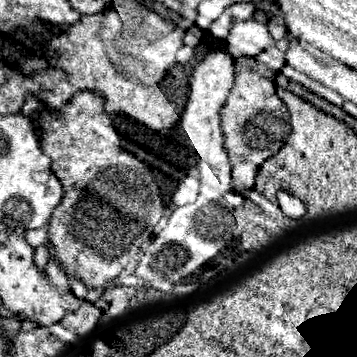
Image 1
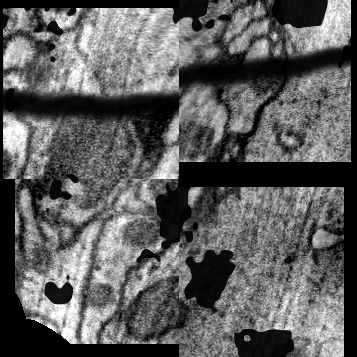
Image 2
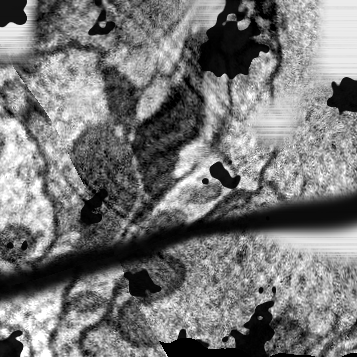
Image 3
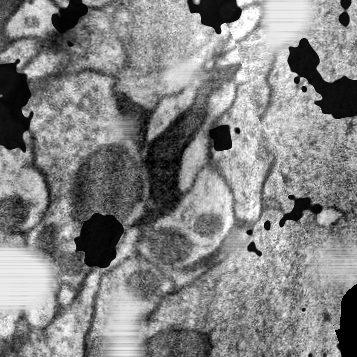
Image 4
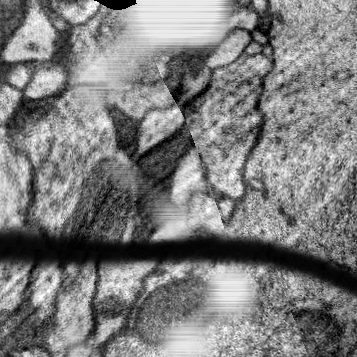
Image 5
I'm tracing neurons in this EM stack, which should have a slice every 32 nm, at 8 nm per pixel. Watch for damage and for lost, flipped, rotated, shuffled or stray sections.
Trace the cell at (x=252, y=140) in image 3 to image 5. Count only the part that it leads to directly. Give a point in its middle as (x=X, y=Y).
(x=220, y=127)

